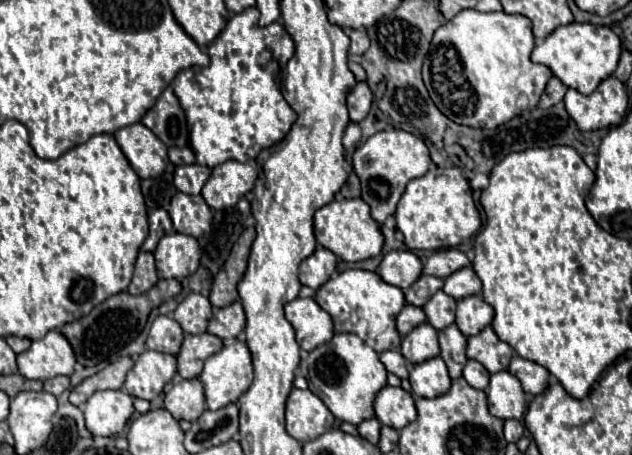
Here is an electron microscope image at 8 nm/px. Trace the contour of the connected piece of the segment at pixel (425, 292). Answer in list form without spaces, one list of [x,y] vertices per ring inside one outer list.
[[[422,274],[408,290],[404,290],[406,302],[414,304],[414,306],[424,306],[430,300],[430,296],[442,288],[442,284],[444,284],[442,278]]]

